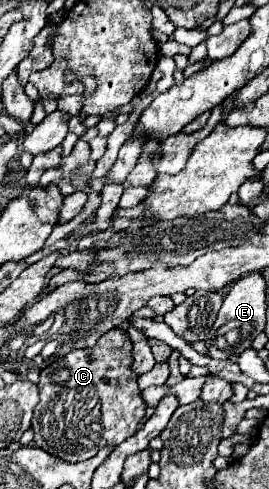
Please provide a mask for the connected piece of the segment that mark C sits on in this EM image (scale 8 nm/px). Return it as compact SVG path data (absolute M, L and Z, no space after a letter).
M110 330L94 348L72 350L40 372L40 402L34 408L34 444L66 462L92 458L102 448L116 448L138 430L146 416L132 368L132 342L124 330Z

